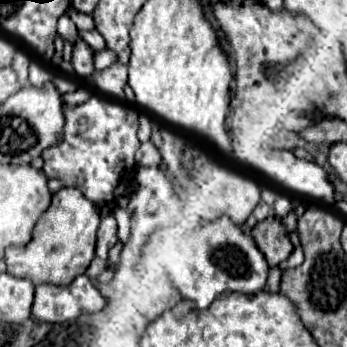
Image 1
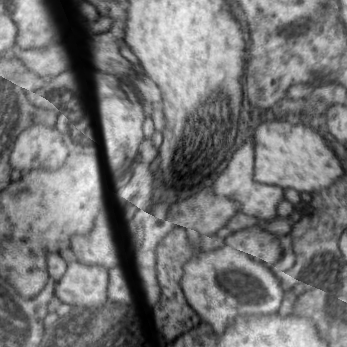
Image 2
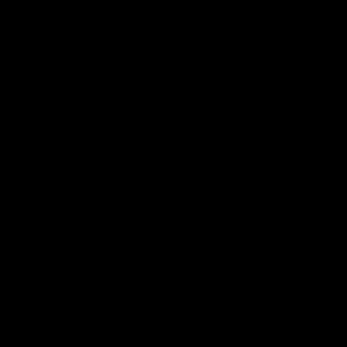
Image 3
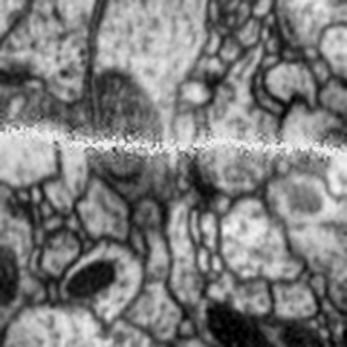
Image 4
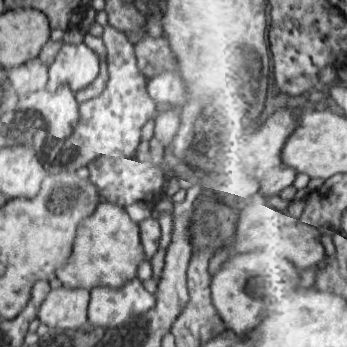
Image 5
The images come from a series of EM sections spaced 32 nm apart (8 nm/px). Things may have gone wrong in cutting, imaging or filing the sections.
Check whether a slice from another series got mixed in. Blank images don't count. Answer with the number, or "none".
none

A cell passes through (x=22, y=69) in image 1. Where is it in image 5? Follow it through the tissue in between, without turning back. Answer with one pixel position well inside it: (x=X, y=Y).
(x=49, y=53)

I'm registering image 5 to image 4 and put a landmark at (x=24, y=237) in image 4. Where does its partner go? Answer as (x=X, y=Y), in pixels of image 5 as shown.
(x=308, y=216)

